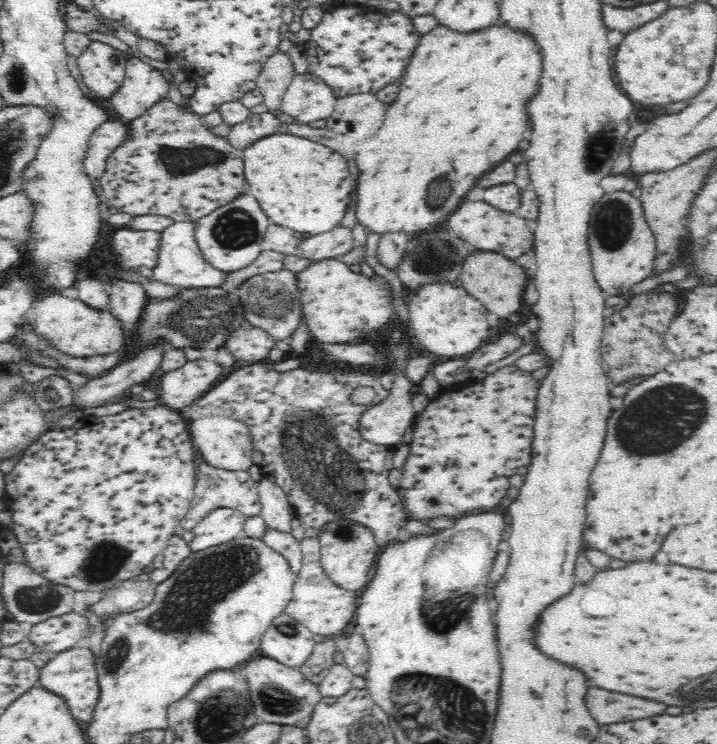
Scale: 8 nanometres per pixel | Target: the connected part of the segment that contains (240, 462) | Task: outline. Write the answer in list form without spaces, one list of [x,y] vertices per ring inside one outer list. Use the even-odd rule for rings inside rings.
[[[206,415],[208,418],[190,422],[190,436],[194,447],[208,465],[222,470],[255,471],[252,462],[253,435],[244,422],[225,415]]]

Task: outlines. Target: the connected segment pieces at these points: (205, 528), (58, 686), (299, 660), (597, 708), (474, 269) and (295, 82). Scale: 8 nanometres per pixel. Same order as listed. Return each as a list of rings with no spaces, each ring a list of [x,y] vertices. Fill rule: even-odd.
[[[217,508],[192,529],[191,551],[200,552],[230,542],[242,535],[246,517],[239,510]]]
[[[79,645],[70,650],[64,650],[53,654],[48,662],[42,666],[38,683],[40,686],[50,690],[51,693],[62,697],[66,701],[66,706],[70,709],[72,717],[83,725],[90,722],[94,714],[94,706],[100,698],[100,685],[98,685],[98,669],[92,650],[88,646]]]
[[[284,613],[272,621],[270,628],[262,636],[260,653],[281,662],[286,666],[298,668],[313,652],[314,634],[298,621],[286,620]],[[278,626],[298,628],[292,634],[284,634]]]
[[[590,688],[586,694],[586,702],[592,718],[598,720],[600,724],[628,722],[666,712],[666,706],[660,702],[634,698],[628,694],[616,694],[602,688]]]
[[[476,252],[470,254],[464,260],[464,270],[460,276],[460,286],[466,288],[466,292],[474,298],[478,298],[484,308],[494,312],[498,318],[508,318],[510,314],[526,312],[528,306],[522,308],[522,304],[528,304],[531,299],[530,280],[526,280],[524,269],[515,260],[508,260],[503,254],[497,252]],[[528,282],[528,296],[522,296]],[[524,298],[524,300],[522,300]]]
[[[295,74],[282,97],[280,111],[292,116],[297,124],[311,125],[327,119],[336,106],[332,88],[310,74]]]

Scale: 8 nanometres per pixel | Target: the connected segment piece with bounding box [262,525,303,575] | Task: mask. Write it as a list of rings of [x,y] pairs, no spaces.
[[[268,525],[262,541],[281,554],[287,560],[293,574],[298,575],[303,562],[300,533],[280,532],[269,528]]]

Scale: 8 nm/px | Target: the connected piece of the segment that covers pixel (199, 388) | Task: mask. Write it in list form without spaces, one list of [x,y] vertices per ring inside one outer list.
[[[212,355],[187,362],[184,366],[162,376],[160,400],[170,408],[190,406],[198,396],[203,396],[227,373]]]

